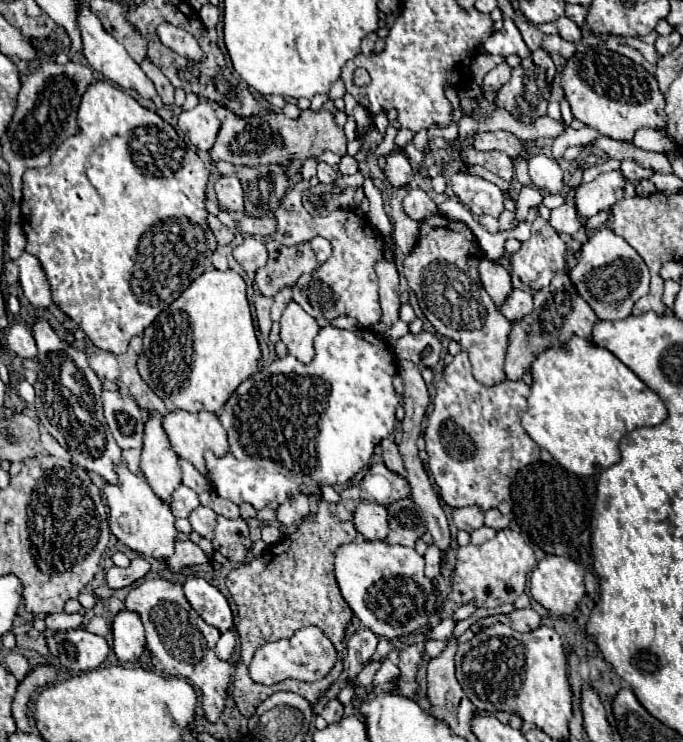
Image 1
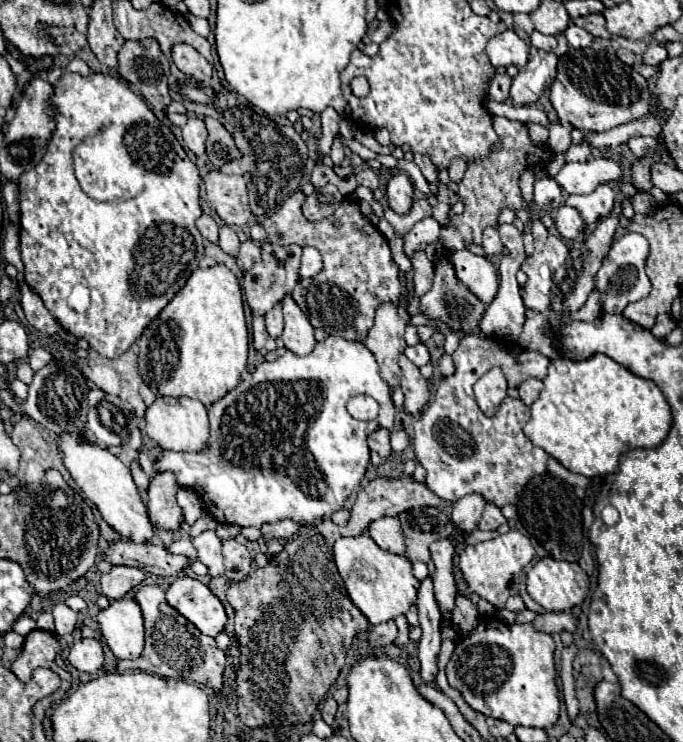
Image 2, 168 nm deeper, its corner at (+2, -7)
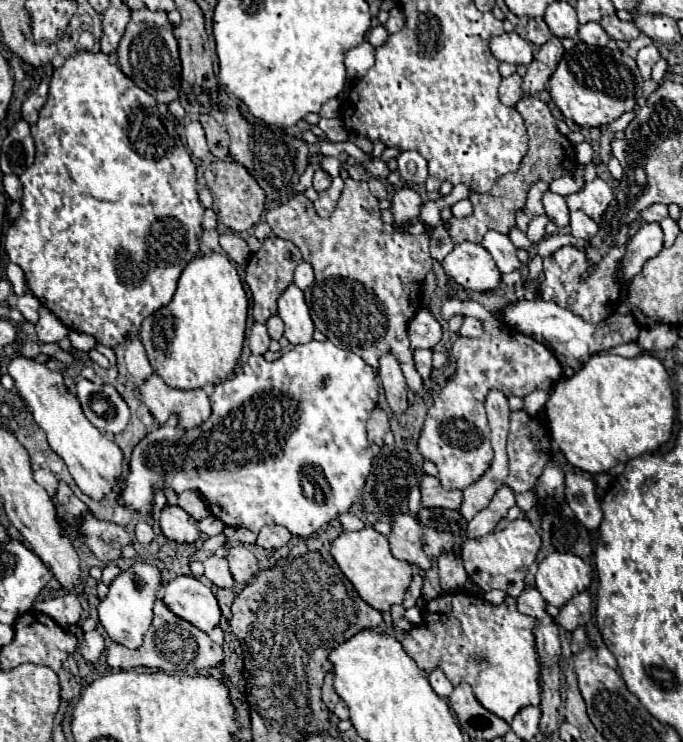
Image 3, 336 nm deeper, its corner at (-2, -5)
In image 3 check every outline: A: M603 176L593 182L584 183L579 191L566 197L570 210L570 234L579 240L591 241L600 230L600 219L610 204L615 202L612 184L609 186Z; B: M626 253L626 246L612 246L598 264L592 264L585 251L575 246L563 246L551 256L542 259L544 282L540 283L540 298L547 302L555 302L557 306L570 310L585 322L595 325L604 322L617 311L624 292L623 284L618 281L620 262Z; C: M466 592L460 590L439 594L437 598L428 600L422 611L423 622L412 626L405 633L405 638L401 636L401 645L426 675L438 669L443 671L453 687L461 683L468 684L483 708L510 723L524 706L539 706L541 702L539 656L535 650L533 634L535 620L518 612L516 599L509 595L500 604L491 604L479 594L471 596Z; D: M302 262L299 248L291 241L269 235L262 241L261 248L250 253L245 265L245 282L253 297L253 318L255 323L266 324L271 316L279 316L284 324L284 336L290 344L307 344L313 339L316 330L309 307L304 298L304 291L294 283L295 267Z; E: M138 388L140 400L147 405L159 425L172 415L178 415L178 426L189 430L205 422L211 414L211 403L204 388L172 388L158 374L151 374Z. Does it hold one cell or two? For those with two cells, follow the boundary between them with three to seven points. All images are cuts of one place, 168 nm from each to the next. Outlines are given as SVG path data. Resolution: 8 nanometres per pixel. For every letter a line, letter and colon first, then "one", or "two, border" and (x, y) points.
A: two, border (570, 211), (582, 210), (598, 222)
B: one
C: one
D: two, border (293, 283), (278, 297), (276, 301), (276, 314)
E: one

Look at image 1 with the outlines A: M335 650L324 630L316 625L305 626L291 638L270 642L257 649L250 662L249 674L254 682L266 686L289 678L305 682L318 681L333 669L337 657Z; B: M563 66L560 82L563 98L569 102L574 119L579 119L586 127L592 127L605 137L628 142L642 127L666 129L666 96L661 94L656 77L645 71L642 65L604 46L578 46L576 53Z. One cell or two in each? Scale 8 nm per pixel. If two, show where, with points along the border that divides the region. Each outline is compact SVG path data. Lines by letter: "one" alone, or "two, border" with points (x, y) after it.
A: one
B: one

